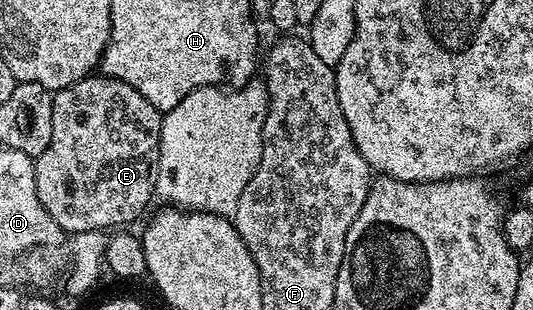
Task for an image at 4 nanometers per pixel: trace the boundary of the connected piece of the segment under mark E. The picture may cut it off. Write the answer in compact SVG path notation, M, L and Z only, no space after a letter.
M103 74L85 76L84 79L74 82L70 86L61 88L52 97L52 109L54 110L54 130L50 133L50 146L42 150L42 154L35 157L34 182L38 186L40 200L47 206L49 214L55 218L61 233L75 234L78 232L104 232L116 230L121 226L132 226L136 219L148 208L148 203L156 196L156 167L160 157L160 131L162 130L163 115L134 86L130 86L121 80L115 80Z

